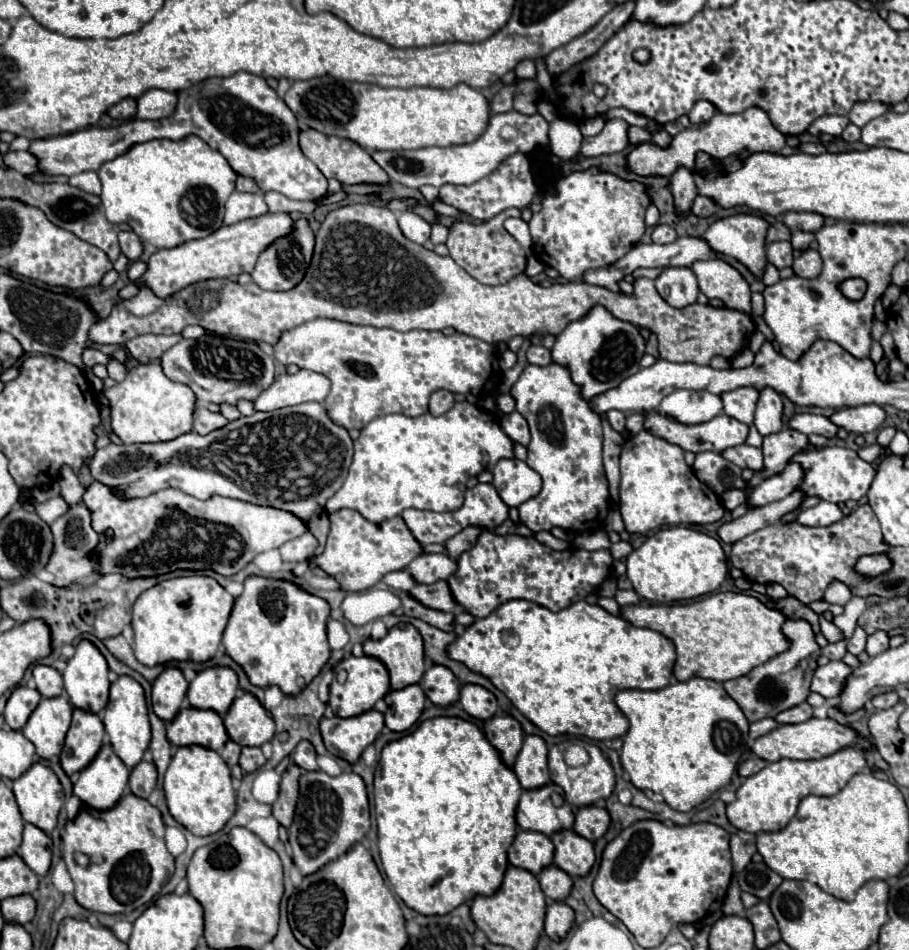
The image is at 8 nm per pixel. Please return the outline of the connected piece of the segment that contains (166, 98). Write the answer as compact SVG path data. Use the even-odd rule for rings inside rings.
M149 90L137 100L137 118L141 120L161 120L171 116L177 106L177 92L167 90Z

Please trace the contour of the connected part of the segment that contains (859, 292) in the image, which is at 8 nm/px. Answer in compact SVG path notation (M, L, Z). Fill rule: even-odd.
M859 278L845 280L845 282L841 284L841 290L843 290L843 294L845 294L847 298L859 300L859 298L863 298L863 294L865 294L865 282L859 280Z

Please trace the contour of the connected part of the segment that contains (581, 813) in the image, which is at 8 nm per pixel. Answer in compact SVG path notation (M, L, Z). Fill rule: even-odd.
M593 804L593 806L585 806L585 808L579 808L577 814L575 814L575 824L573 824L573 830L595 842L597 838L601 838L609 828L609 814L605 808Z

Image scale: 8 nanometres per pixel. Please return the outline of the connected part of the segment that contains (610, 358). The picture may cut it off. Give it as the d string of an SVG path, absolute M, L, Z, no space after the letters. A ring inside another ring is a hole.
M593 306L583 318L565 326L555 340L551 354L553 362L565 364L571 370L573 382L583 386L581 396L589 400L609 388L619 386L641 368L639 360L645 354L645 340L635 324L615 318L605 306Z

